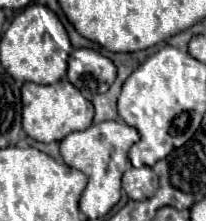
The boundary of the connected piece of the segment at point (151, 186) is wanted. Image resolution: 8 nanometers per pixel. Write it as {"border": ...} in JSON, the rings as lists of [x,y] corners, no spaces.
{"border":[[[129,167],[123,175],[123,189],[129,195],[129,199],[145,201],[157,191],[157,179],[151,167]]]}

